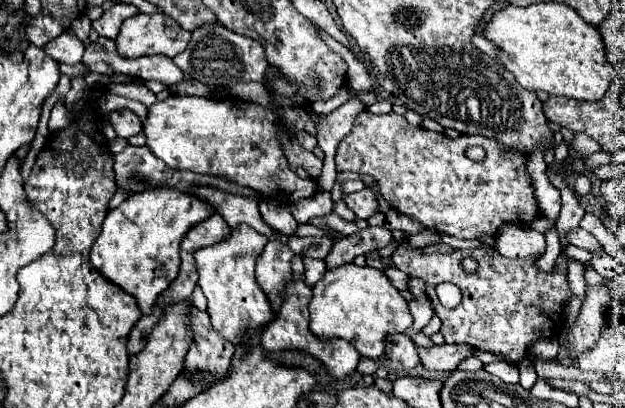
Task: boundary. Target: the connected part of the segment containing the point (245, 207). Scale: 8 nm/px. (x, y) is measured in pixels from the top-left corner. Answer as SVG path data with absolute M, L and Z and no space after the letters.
M199 186L193 190L193 194L197 194L203 200L209 200L209 204L215 206L215 210L225 218L225 222L235 228L239 224L247 224L253 230L257 230L259 234L263 234L265 238L281 238L281 234L267 226L259 214L257 202L253 198L245 198L245 196L237 196L237 194L227 194L227 192L219 192L215 188L207 188L207 186Z

